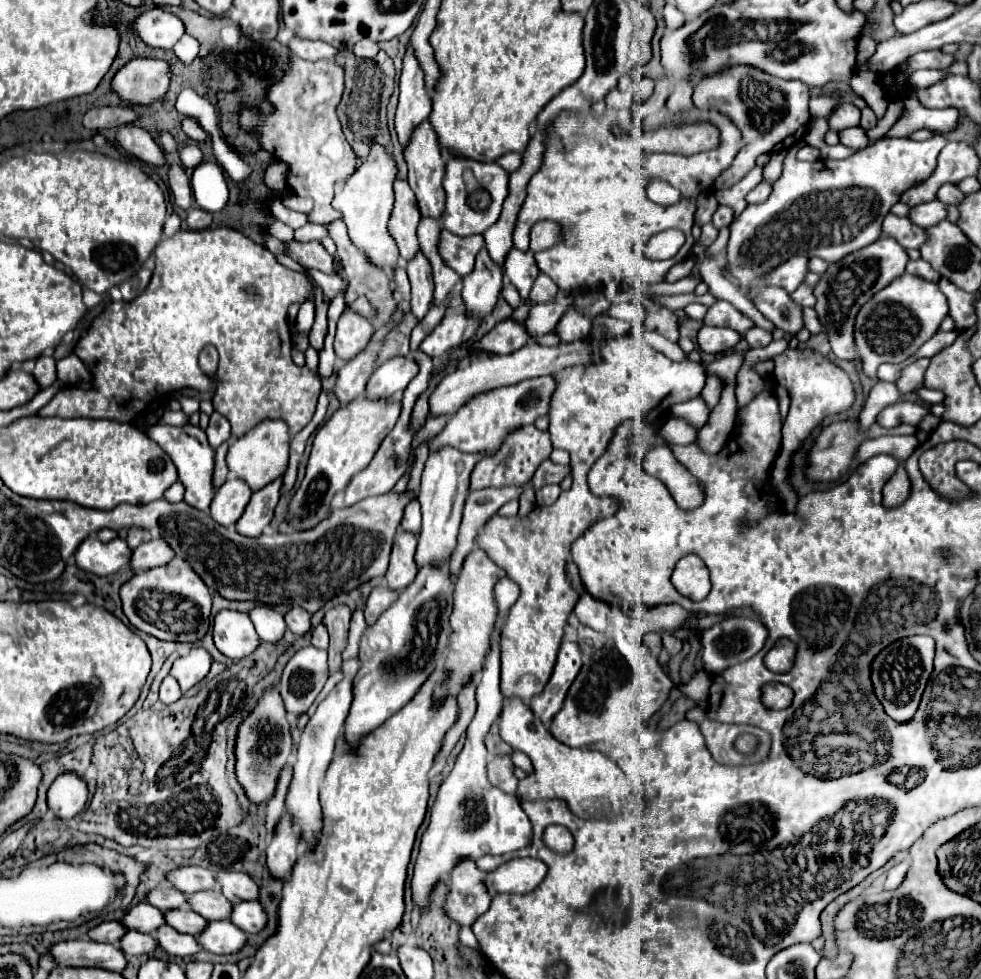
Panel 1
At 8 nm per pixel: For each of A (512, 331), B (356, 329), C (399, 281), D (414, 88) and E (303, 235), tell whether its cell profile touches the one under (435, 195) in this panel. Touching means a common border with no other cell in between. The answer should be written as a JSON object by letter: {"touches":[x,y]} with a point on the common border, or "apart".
{"A":"apart","B":"apart","C":"apart","D":{"touches":[412,129]},"E":"apart"}

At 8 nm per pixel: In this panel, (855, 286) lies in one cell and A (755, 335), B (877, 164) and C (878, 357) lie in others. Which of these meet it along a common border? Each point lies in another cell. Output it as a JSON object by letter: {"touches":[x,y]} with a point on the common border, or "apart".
{"A":"apart","B":{"touches":[856,251]},"C":{"touches":[864,303]}}

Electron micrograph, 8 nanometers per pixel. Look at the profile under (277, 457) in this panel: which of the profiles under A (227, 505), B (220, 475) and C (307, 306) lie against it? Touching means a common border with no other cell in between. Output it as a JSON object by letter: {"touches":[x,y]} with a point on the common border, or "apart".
{"A":{"touches":[242,481]},"B":{"touches":[225,459]},"C":"apart"}

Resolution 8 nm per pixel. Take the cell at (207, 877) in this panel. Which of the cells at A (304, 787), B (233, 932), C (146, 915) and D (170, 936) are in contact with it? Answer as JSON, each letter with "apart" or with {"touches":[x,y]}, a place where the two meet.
{"A":"apart","B":"apart","C":"apart","D":"apart"}

